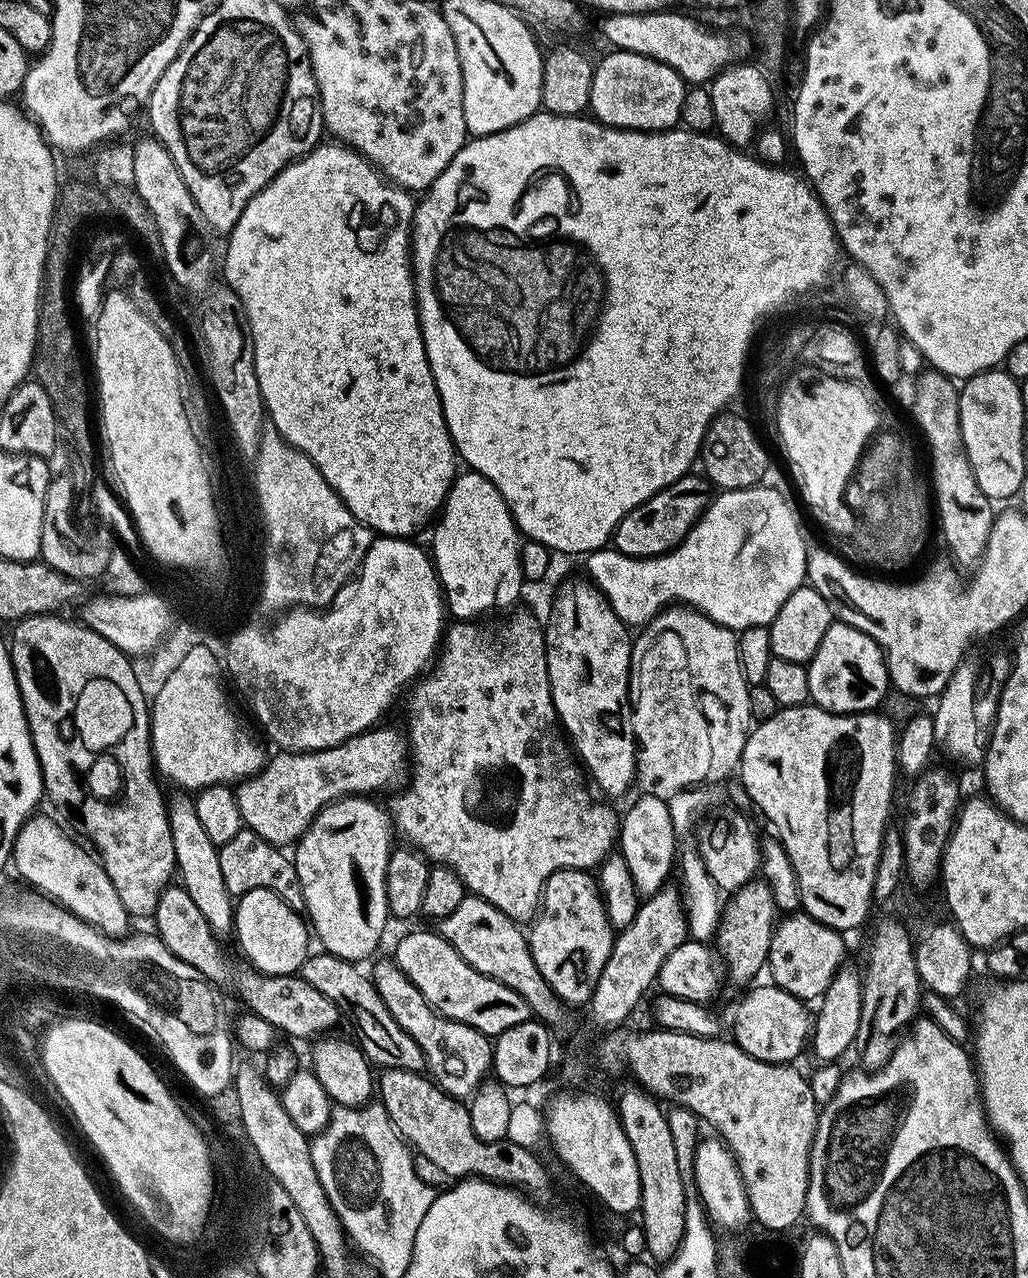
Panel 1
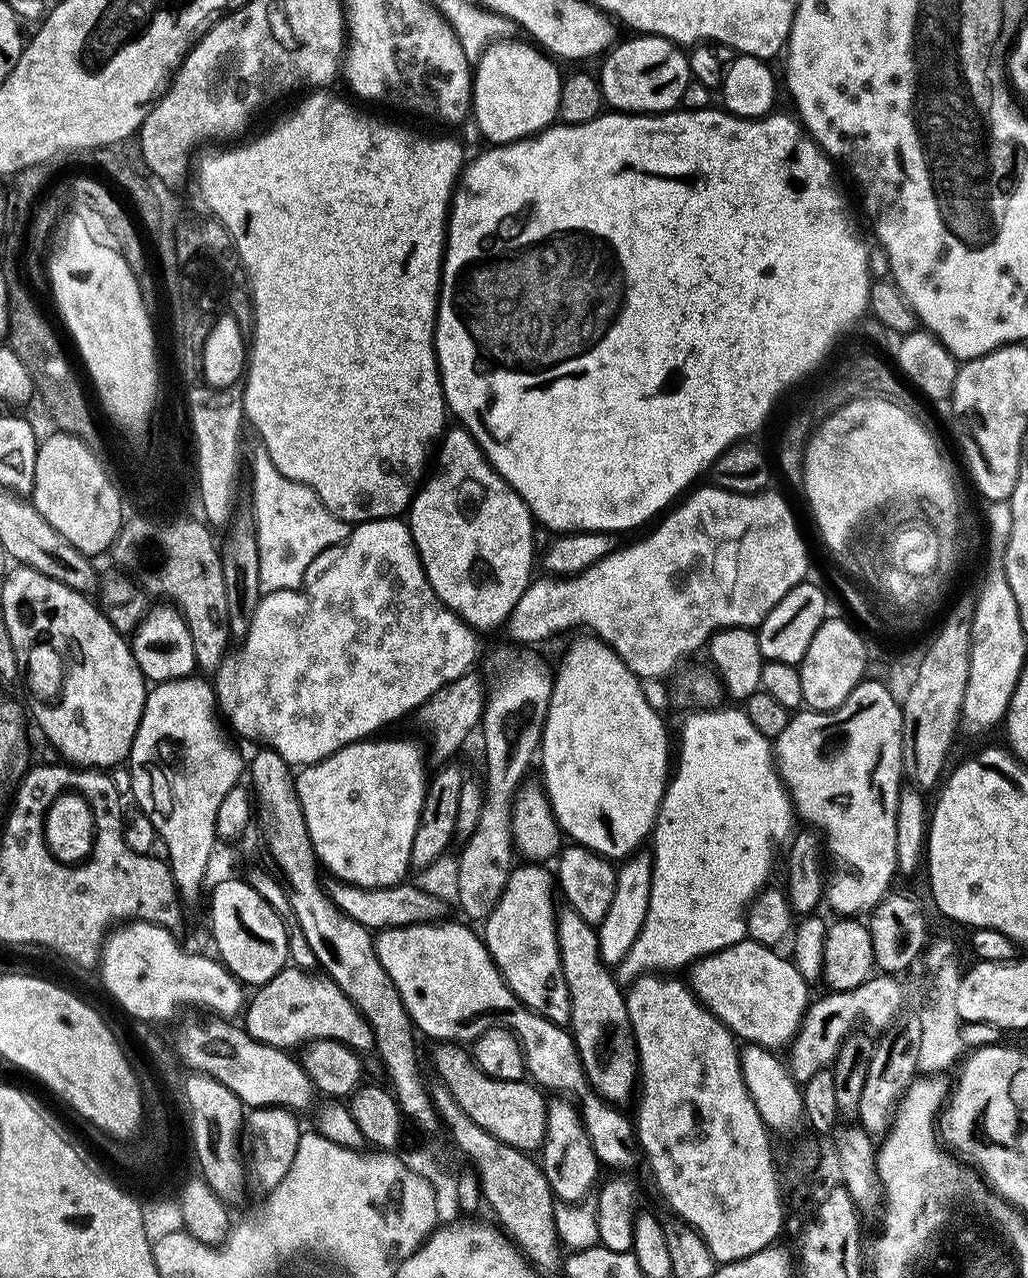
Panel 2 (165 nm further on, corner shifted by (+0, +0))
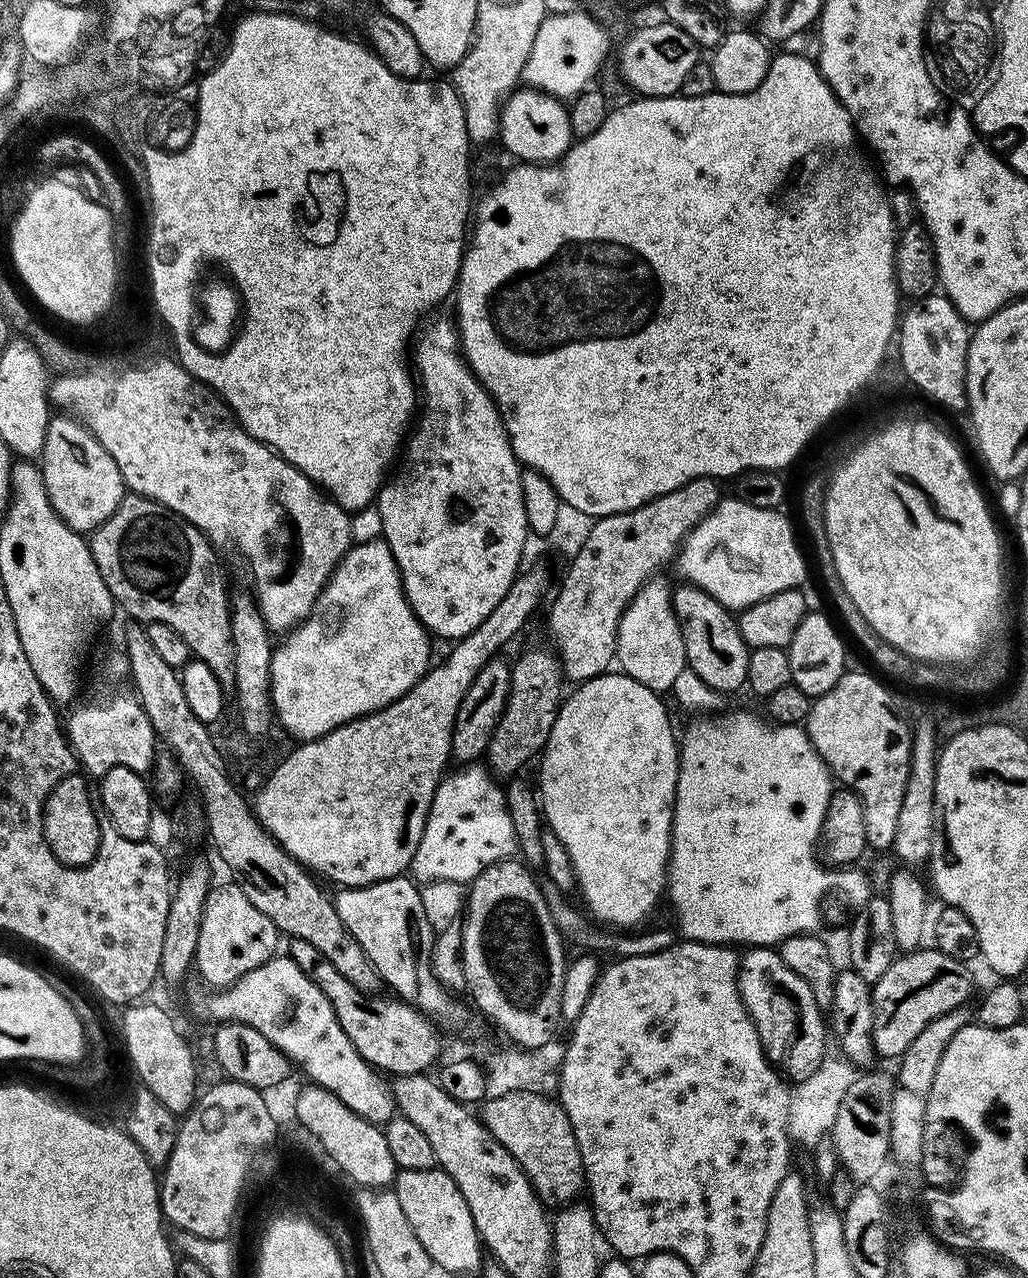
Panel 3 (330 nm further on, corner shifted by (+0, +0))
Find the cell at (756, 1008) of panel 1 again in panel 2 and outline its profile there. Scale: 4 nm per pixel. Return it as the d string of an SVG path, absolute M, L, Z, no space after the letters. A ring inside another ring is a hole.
M876 974L854 990L845 992L828 990L825 991L825 996L820 996L817 1000L815 997L809 1003L800 1030L790 1045L790 1053L792 1052L790 1071L793 1079L803 1082L814 1078L814 1074L831 1069L844 1039L857 1031L859 1024L856 1023L859 1020L865 1020L872 1028L891 1029L905 1011L904 988L896 980L899 979L892 974Z

